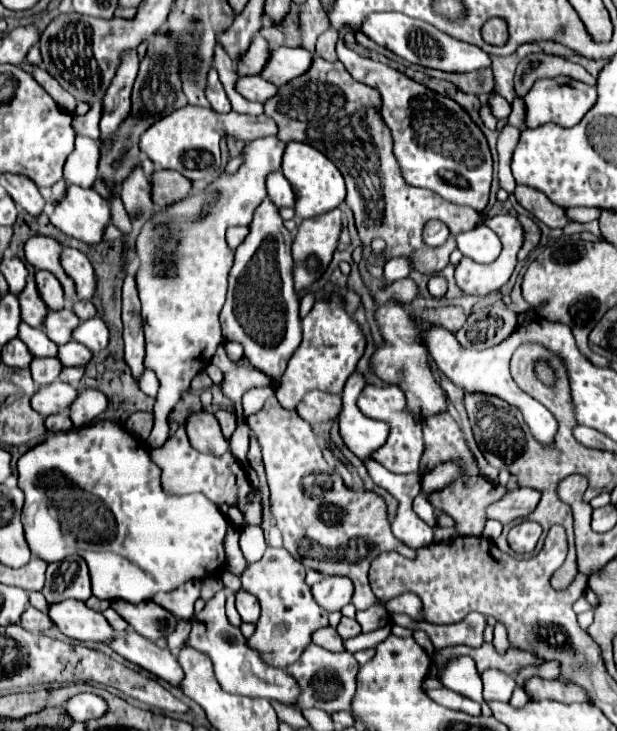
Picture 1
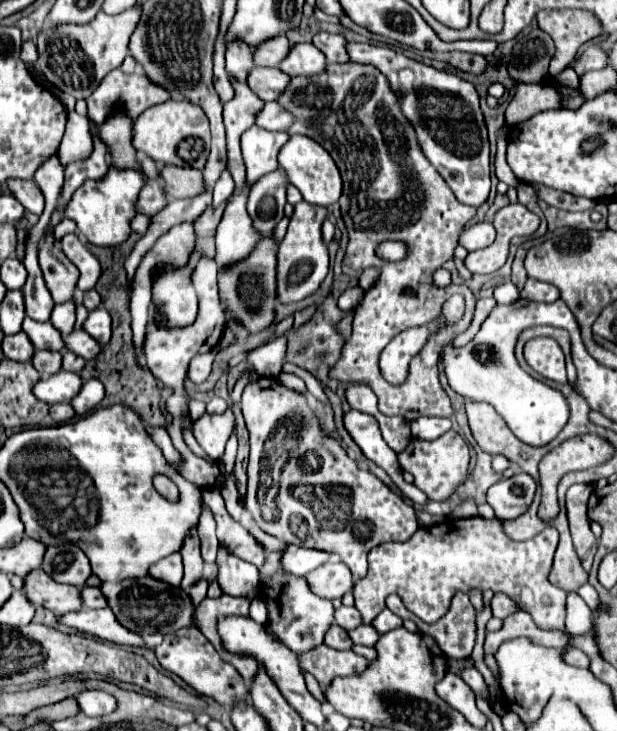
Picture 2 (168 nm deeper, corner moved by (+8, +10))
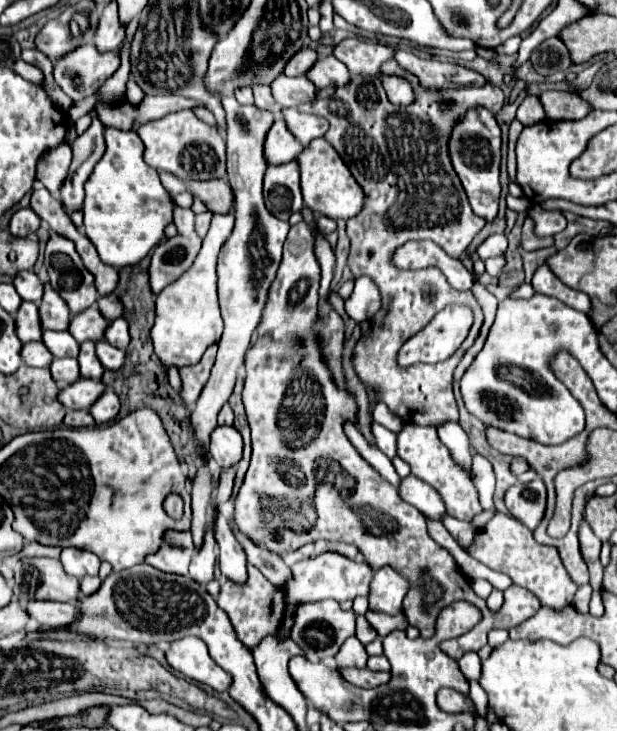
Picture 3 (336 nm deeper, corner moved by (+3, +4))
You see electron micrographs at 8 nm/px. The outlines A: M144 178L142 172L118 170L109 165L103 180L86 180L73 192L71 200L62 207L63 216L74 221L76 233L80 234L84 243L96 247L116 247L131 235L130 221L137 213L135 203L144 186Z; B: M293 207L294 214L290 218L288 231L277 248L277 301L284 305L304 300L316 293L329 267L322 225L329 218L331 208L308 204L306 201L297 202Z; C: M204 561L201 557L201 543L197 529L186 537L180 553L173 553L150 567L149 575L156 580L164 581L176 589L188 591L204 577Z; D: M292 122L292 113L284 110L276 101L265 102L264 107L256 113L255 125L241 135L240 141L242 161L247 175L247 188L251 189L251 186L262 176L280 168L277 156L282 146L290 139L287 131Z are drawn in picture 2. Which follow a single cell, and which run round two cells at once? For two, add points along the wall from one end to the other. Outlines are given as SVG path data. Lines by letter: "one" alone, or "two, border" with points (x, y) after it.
A: one
B: one
C: two, border (179, 553), (182, 562), (180, 587)
D: two, border (254, 125), (265, 129), (286, 131)

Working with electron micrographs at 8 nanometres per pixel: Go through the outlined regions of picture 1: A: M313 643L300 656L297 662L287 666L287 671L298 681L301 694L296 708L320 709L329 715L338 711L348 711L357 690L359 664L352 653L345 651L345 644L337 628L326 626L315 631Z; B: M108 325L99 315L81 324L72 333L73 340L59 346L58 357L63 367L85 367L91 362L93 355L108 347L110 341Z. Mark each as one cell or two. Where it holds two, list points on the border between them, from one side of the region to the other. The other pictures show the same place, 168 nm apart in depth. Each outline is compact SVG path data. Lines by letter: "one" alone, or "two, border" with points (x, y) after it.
A: two, border (313, 643), (331, 651), (345, 651)
B: two, border (73, 339), (83, 343), (93, 354)

